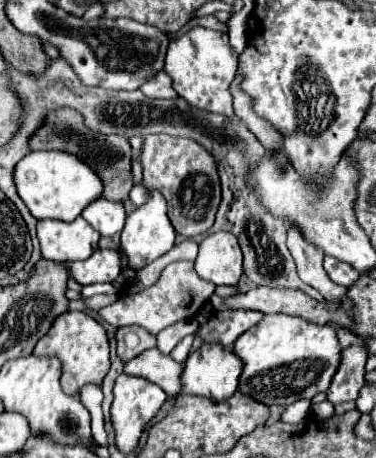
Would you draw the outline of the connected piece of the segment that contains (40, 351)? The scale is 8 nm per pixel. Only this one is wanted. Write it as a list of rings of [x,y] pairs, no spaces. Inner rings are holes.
[[[65,311],[53,321],[53,327],[47,331],[47,339],[39,339],[35,345],[35,355],[57,355],[63,363],[61,387],[65,393],[79,393],[85,383],[101,383],[109,371],[109,345],[105,329],[85,311]]]

